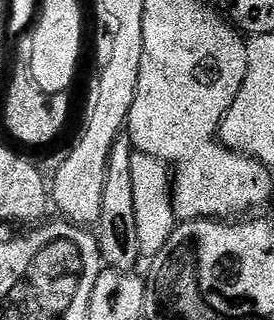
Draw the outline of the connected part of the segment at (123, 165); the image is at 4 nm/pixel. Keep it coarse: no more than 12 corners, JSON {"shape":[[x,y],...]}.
{"shape":[[129,138],[112,145],[96,224],[102,262],[134,271],[136,229]]}

